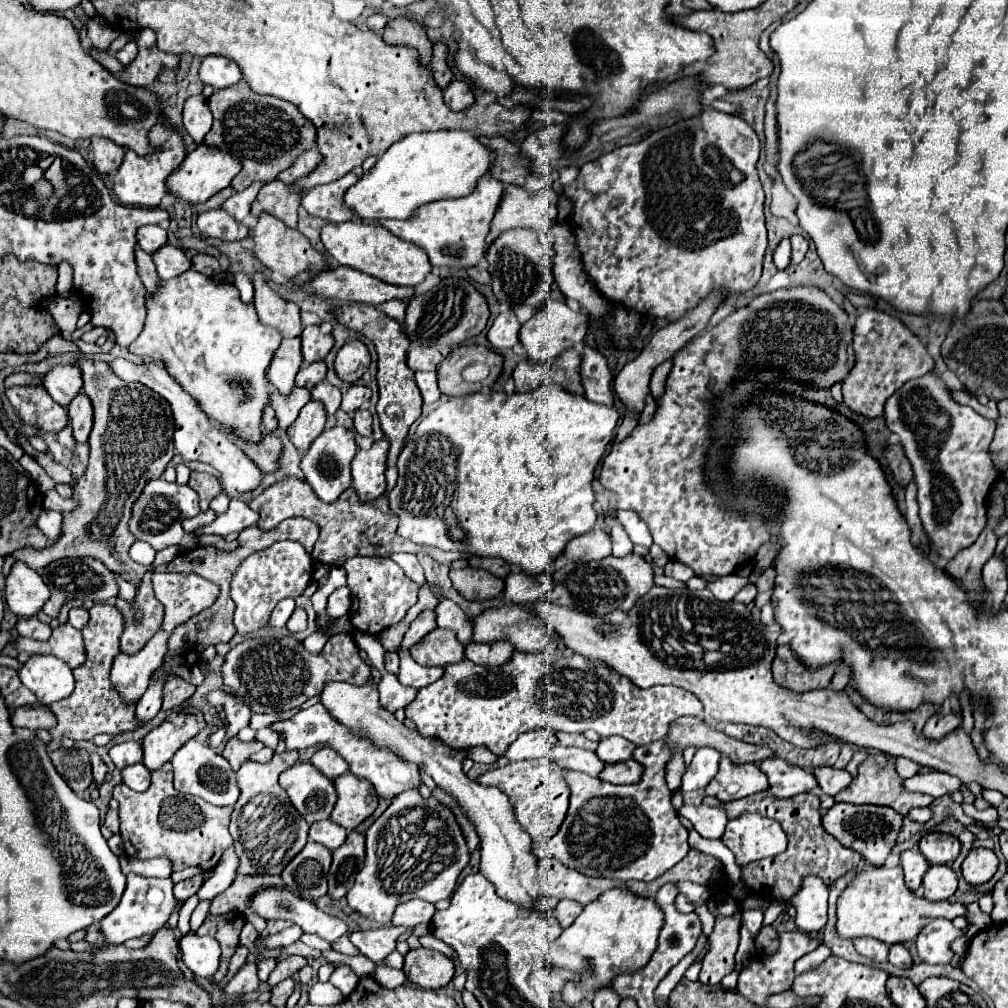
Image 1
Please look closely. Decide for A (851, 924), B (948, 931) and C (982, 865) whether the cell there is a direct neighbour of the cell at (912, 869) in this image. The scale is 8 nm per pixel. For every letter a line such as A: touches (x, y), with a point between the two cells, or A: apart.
A: touches (904, 879)
B: apart
C: apart

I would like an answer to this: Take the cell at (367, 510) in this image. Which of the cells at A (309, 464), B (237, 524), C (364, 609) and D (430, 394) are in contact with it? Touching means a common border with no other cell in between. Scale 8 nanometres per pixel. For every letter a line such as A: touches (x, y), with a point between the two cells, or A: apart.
A: touches (319, 497)
B: touches (256, 511)
C: touches (366, 555)
D: apart

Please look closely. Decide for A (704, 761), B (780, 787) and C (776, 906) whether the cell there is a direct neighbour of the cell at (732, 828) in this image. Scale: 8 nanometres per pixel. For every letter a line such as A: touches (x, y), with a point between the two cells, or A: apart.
A: apart
B: apart
C: apart

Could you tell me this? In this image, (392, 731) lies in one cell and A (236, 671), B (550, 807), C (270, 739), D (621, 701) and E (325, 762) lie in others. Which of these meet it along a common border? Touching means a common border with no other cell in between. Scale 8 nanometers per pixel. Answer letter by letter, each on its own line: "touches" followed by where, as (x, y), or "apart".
A: touches (342, 681)
B: touches (513, 809)
C: apart
D: touches (439, 740)
E: apart

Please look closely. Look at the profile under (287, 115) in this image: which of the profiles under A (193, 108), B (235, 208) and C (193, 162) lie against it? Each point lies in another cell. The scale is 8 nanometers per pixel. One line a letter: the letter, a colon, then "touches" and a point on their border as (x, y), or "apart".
A: touches (212, 119)
B: touches (248, 186)
C: touches (227, 154)

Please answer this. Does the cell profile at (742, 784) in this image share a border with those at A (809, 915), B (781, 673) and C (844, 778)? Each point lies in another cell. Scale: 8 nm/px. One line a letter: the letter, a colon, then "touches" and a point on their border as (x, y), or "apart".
A: apart
B: apart
C: apart

